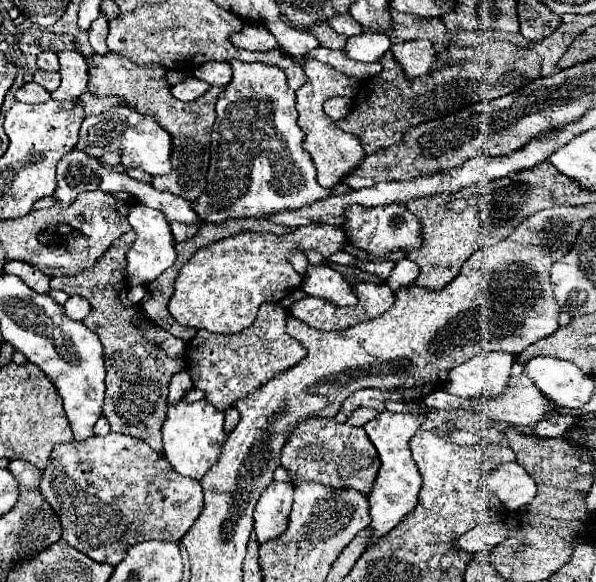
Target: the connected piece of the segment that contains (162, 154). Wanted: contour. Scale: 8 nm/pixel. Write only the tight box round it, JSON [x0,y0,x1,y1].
[76,105,172,175]

